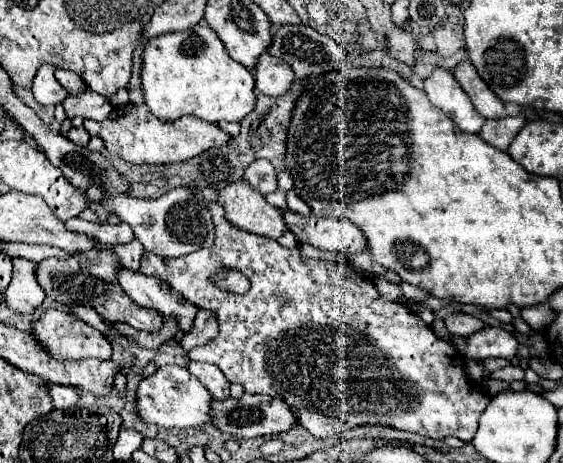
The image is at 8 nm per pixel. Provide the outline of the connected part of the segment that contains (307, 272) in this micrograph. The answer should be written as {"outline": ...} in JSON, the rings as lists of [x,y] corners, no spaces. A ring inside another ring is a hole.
{"outline":[[[187,186],[187,190],[199,200],[203,202],[209,212],[211,212],[211,218],[213,218],[213,224],[215,224],[215,242],[213,246],[209,248],[201,248],[193,254],[187,254],[187,256],[179,256],[179,258],[167,258],[167,256],[159,256],[159,254],[153,254],[153,252],[145,252],[143,258],[141,258],[141,268],[139,272],[145,274],[145,276],[155,276],[155,278],[161,278],[165,280],[175,292],[179,292],[183,296],[183,300],[195,304],[197,308],[201,310],[211,310],[215,312],[217,320],[219,320],[219,334],[213,342],[209,342],[207,346],[199,346],[199,348],[193,348],[189,352],[189,358],[191,360],[201,360],[201,362],[211,362],[215,366],[219,366],[219,370],[225,374],[225,378],[229,382],[239,382],[245,392],[249,394],[267,394],[267,396],[273,396],[273,398],[281,398],[289,404],[291,412],[295,414],[297,418],[297,424],[303,426],[305,430],[309,430],[313,436],[317,438],[329,438],[329,436],[335,436],[335,434],[341,434],[349,428],[355,428],[355,426],[361,426],[361,424],[387,424],[387,426],[393,426],[393,428],[401,428],[401,430],[409,430],[409,432],[415,432],[415,434],[421,434],[421,436],[429,436],[429,438],[447,438],[447,436],[457,436],[461,438],[463,442],[469,442],[473,438],[473,434],[477,432],[477,420],[481,416],[481,412],[485,410],[489,398],[483,390],[479,390],[477,386],[473,386],[465,372],[463,372],[463,358],[459,354],[459,350],[451,344],[451,342],[445,342],[441,338],[437,338],[433,334],[433,330],[417,316],[413,314],[405,304],[397,304],[397,302],[389,302],[389,300],[383,300],[373,284],[373,280],[369,280],[367,276],[351,270],[347,264],[343,262],[323,262],[323,260],[313,260],[313,258],[307,258],[303,260],[301,256],[301,246],[295,246],[295,248],[283,248],[277,240],[273,238],[265,238],[265,236],[257,236],[257,234],[249,234],[245,230],[237,230],[235,226],[231,226],[227,220],[225,220],[225,214],[221,210],[221,206],[217,202],[211,202],[211,200],[205,200],[201,196],[199,190],[195,190],[193,186]],[[223,268],[237,268],[241,270],[243,274],[247,274],[247,278],[251,280],[251,288],[247,294],[239,296],[239,294],[229,294],[229,292],[223,292],[219,290],[215,284],[209,282],[209,278],[213,276],[213,272],[217,270],[223,270]]]}

